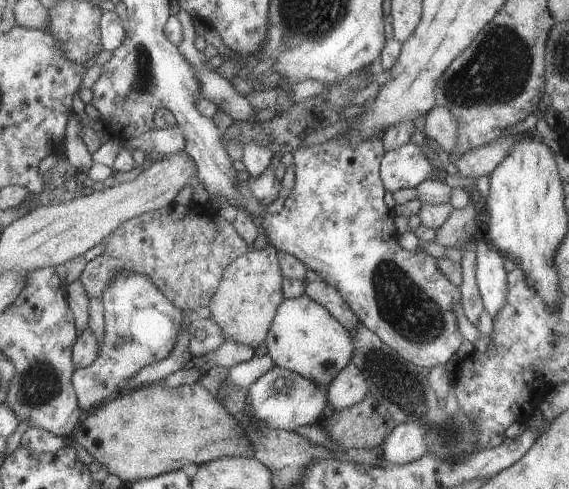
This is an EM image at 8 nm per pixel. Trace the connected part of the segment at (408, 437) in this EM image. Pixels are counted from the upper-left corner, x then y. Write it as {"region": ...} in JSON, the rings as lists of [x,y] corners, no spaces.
{"region":[[[419,421],[396,424],[381,446],[381,457],[386,464],[409,463],[427,453],[425,427]]]}

